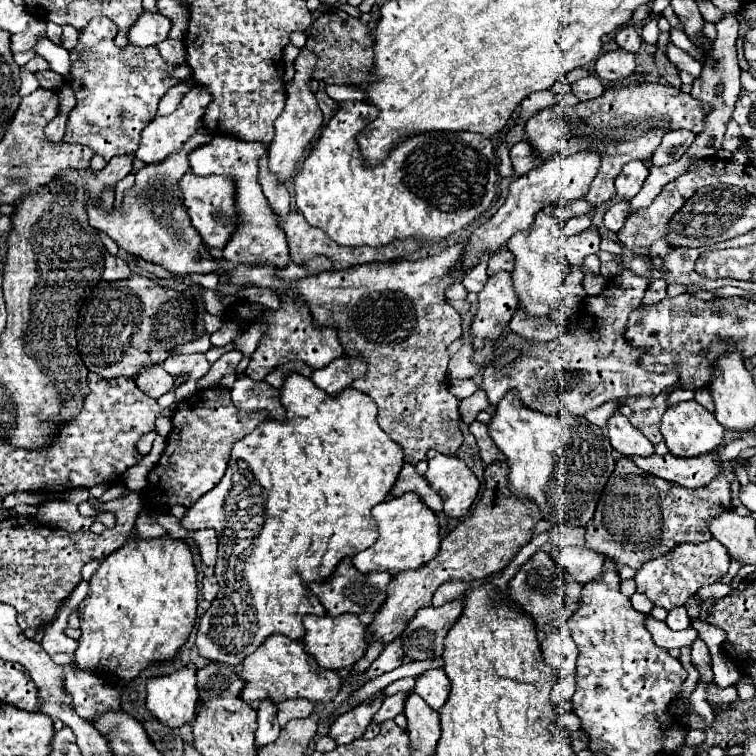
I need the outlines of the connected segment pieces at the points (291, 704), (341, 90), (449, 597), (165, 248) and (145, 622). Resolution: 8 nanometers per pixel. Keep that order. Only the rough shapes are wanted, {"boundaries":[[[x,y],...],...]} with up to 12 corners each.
{"boundaries":[[[306,698],[278,702],[278,722],[306,718],[316,702]],[[326,86],[326,94],[338,102],[364,100],[358,86]],[[468,582],[442,584],[432,606],[444,606],[466,592]],[[200,128],[166,164],[138,170],[130,204],[90,224],[126,252],[174,274],[214,272],[178,176]],[[168,534],[104,558],[74,666],[128,682],[194,628],[198,574]]]}

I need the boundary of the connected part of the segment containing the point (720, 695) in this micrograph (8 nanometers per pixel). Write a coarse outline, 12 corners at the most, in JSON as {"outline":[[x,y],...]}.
{"outline":[[708,686],[708,702],[712,708],[724,708],[736,700],[736,686],[720,690]]}

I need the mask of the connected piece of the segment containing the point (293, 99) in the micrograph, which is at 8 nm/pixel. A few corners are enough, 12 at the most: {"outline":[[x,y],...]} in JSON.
{"outline":[[300,48],[274,122],[268,170],[294,178],[322,124],[310,90],[316,54]]}

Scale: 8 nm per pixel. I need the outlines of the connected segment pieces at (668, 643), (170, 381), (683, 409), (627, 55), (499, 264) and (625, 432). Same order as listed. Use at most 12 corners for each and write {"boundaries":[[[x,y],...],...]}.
{"boundaries":[[[646,620],[646,628],[660,648],[692,646],[694,628],[670,630],[664,622]],[[162,366],[136,376],[136,386],[150,398],[174,390],[174,376]],[[696,400],[670,406],[660,432],[680,458],[724,442],[724,428]],[[624,48],[604,52],[596,74],[604,80],[624,80],[634,74],[636,58]],[[500,248],[488,258],[490,276],[500,270],[512,272],[514,254]],[[614,412],[606,422],[614,450],[650,456],[654,444]]]}

